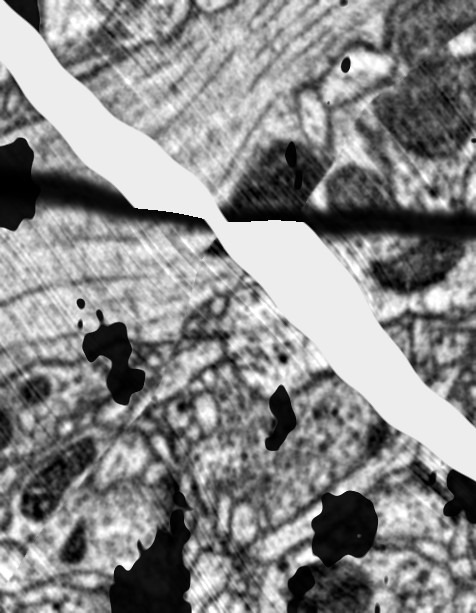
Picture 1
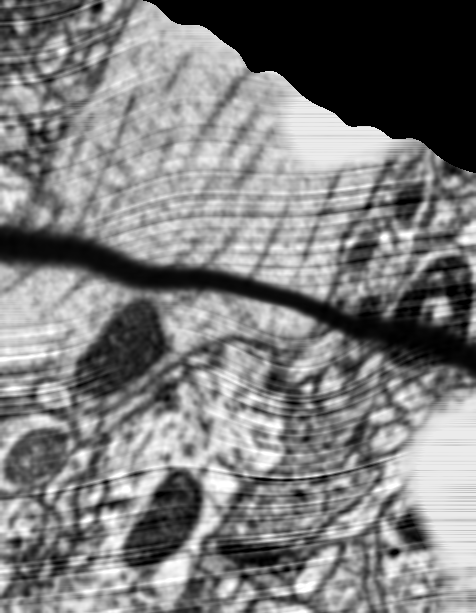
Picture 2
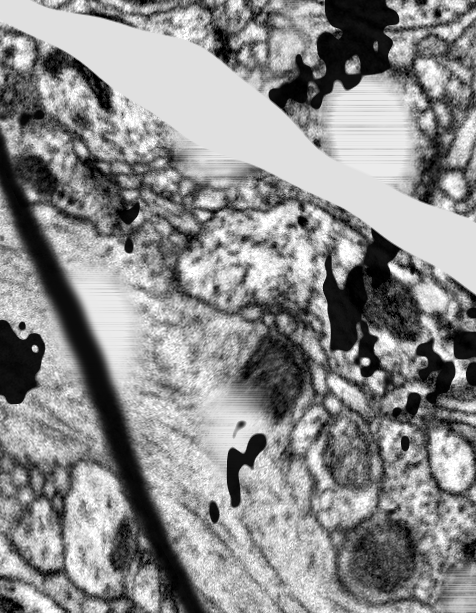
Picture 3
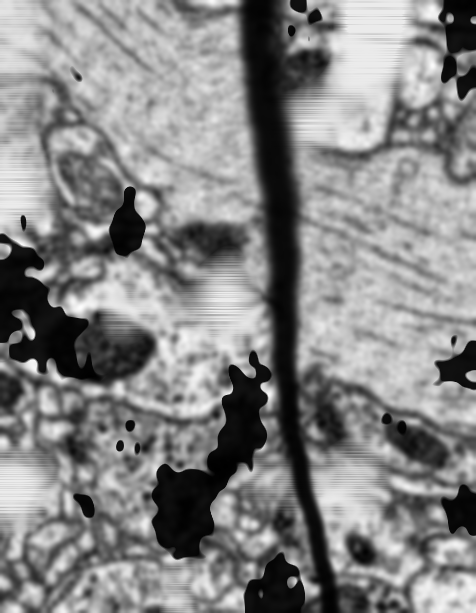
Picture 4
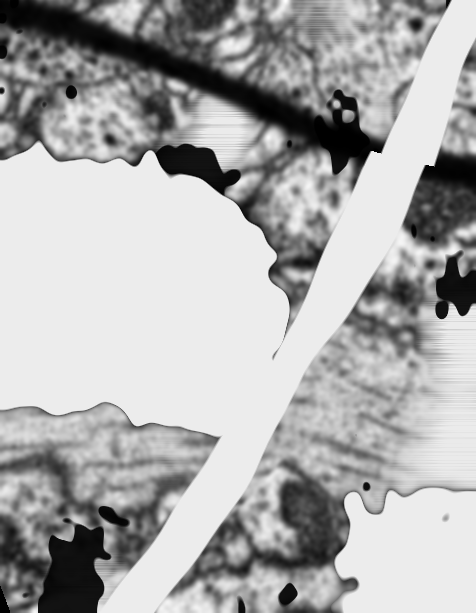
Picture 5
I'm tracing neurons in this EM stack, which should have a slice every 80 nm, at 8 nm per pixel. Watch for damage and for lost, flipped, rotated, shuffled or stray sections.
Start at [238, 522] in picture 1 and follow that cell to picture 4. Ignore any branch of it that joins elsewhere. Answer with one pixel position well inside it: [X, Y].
[224, 512]

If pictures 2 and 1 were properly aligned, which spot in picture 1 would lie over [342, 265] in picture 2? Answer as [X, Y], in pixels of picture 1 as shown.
[54, 364]

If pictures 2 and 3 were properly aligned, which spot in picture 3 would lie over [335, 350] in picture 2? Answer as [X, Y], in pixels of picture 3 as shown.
[175, 203]

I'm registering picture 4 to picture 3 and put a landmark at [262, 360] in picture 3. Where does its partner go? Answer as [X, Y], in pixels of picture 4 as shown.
[230, 255]

